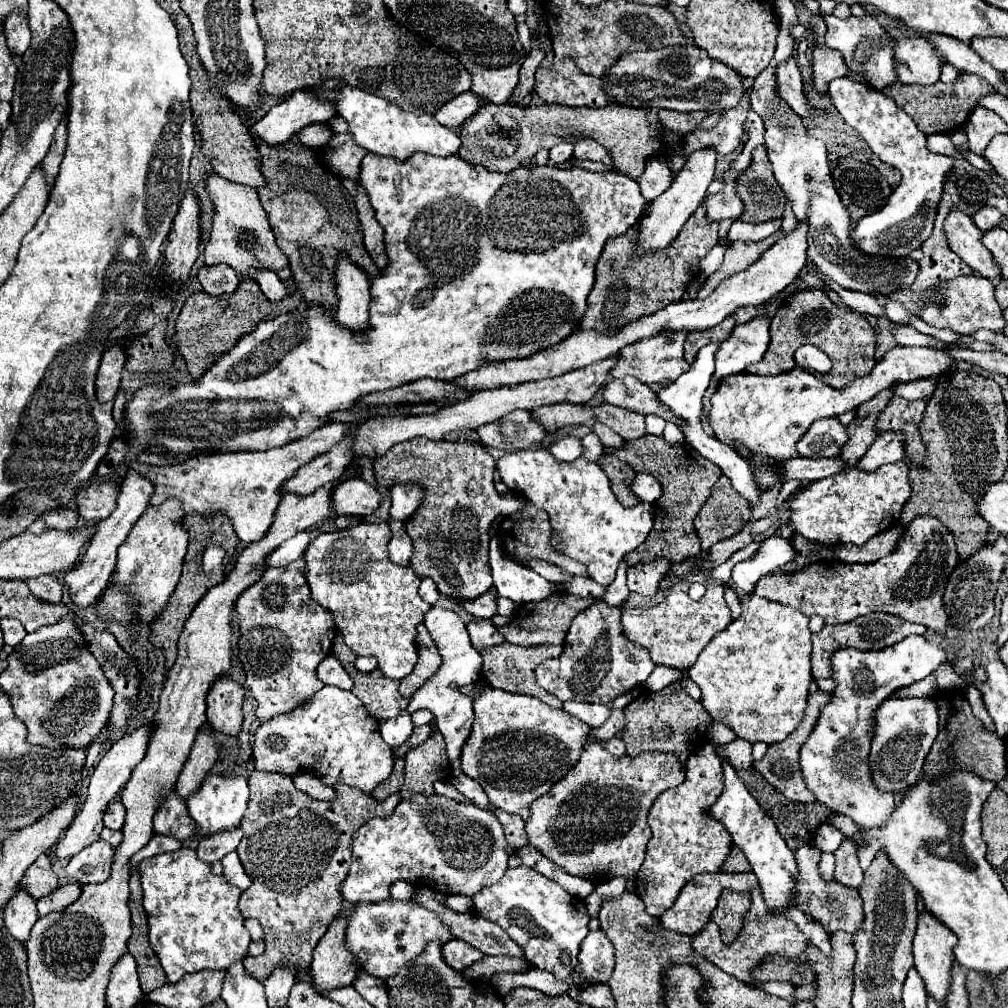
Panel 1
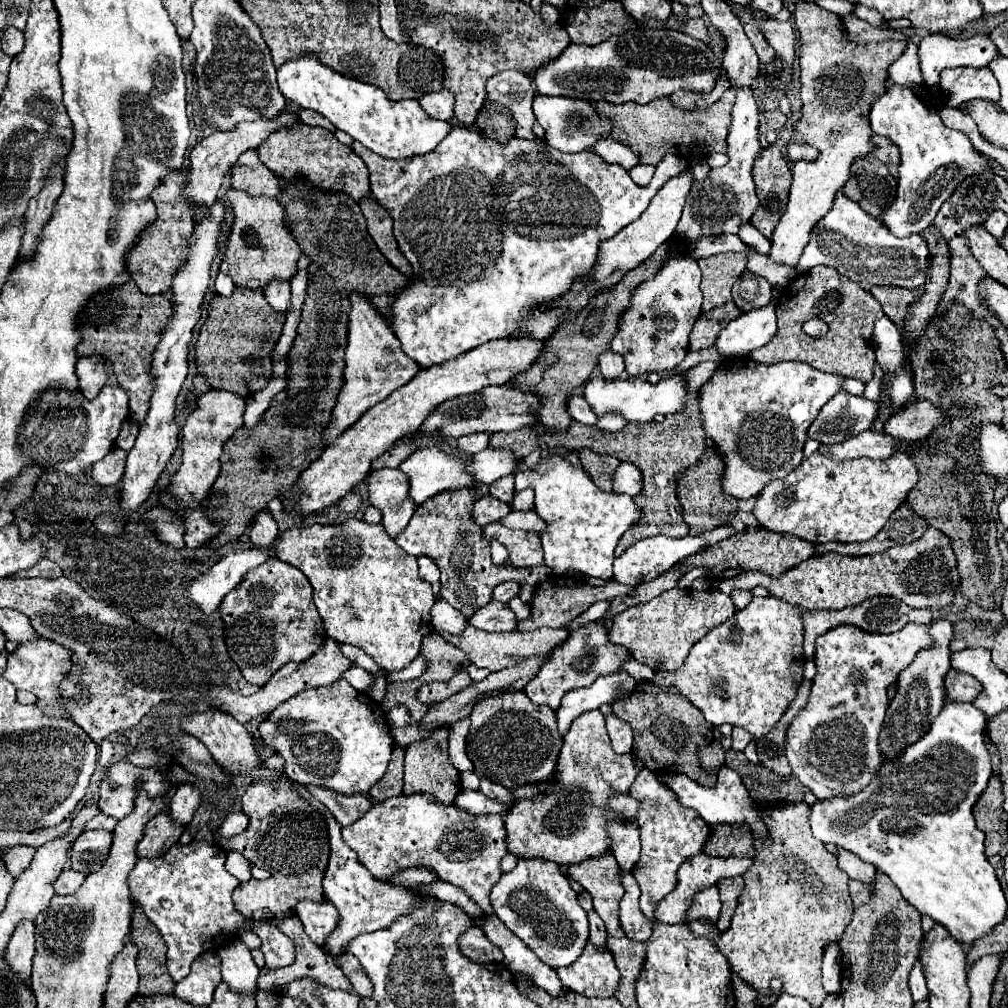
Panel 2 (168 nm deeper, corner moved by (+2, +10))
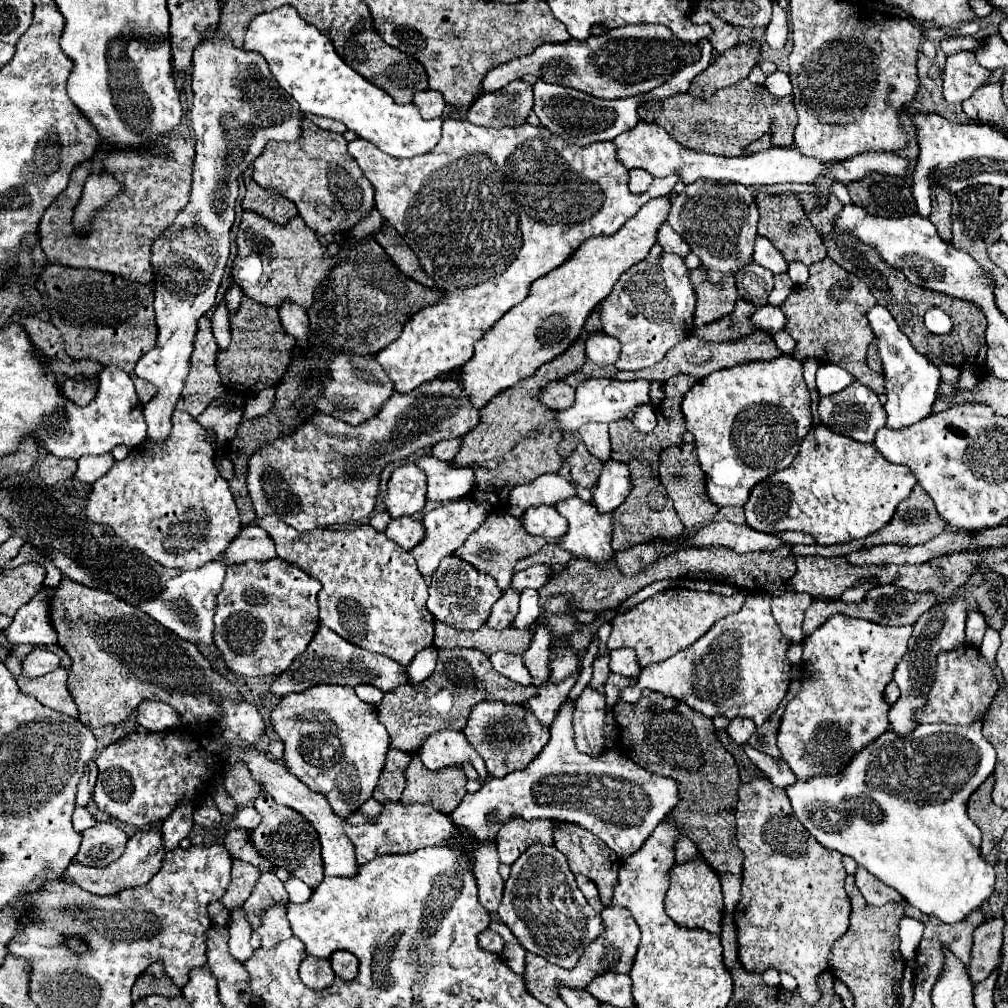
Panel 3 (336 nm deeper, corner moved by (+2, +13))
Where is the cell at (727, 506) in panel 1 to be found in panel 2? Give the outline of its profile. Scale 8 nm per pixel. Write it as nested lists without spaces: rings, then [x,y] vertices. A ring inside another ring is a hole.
[[[708,447],[704,457],[678,479],[678,499],[684,509],[684,521],[690,525],[690,535],[694,537],[714,527],[722,527],[722,523],[728,523],[738,513],[738,501],[722,491],[722,471],[722,457],[712,447]]]

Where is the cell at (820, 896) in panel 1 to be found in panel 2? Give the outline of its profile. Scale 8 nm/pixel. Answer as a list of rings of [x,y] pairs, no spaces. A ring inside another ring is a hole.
[[[796,803],[790,807],[774,807],[762,811],[762,819],[768,825],[770,841],[756,841],[754,865],[744,873],[744,891],[738,897],[738,907],[732,917],[732,925],[722,933],[716,925],[706,923],[706,919],[696,919],[688,923],[688,929],[696,937],[716,937],[718,951],[726,957],[730,969],[738,973],[748,985],[766,993],[770,991],[770,981],[778,977],[784,983],[784,991],[790,995],[804,997],[814,1007],[820,1007],[826,999],[826,989],[820,979],[822,953],[826,943],[838,941],[852,919],[852,899],[848,895],[848,875],[838,869],[836,855],[824,849],[824,843],[812,837],[810,831],[810,805]]]

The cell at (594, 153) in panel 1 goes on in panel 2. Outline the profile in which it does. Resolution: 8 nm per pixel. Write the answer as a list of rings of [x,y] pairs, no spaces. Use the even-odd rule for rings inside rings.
[[[612,137],[610,139],[598,139],[598,143],[594,143],[592,151],[596,155],[600,155],[606,163],[618,163],[626,171],[630,171],[634,165],[640,163],[640,159],[638,159],[636,153],[632,153],[626,145],[614,141]]]

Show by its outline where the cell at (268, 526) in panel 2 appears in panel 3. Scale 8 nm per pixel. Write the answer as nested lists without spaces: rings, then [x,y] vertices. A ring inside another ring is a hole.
[[[246,526],[238,538],[226,550],[228,564],[244,564],[244,562],[266,562],[276,556],[274,542],[266,530],[260,526]]]

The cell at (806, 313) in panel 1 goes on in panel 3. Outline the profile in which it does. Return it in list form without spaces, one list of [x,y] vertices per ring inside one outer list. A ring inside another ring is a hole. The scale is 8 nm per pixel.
[[[824,258],[822,262],[816,262],[810,266],[810,278],[806,284],[796,286],[790,296],[784,300],[784,304],[780,306],[782,312],[786,314],[788,322],[786,322],[786,332],[798,342],[794,358],[804,362],[806,358],[816,358],[820,364],[838,364],[844,370],[848,370],[858,382],[862,382],[864,386],[870,386],[876,394],[884,394],[884,376],[870,370],[866,364],[866,352],[868,352],[868,344],[874,340],[872,328],[868,324],[866,312],[876,306],[876,300],[870,292],[870,288],[866,288],[866,284],[862,280],[858,280],[858,276],[854,276],[852,272],[846,272],[842,266],[838,266],[834,260]]]

